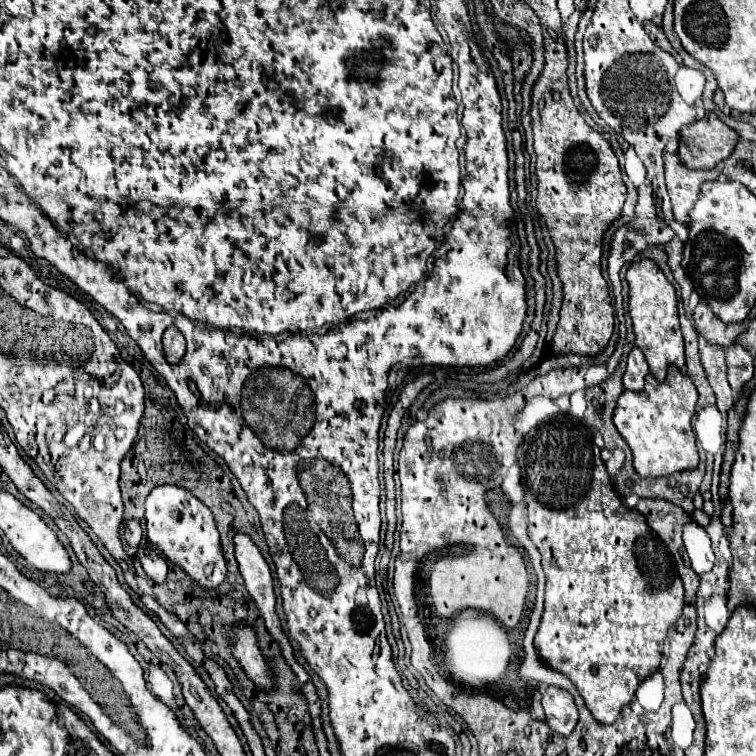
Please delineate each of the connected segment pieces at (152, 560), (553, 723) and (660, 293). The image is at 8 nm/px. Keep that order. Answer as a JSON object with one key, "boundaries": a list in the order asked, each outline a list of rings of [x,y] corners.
{"boundaries":[[[[140,547],[138,549],[138,559],[146,571],[146,575],[150,579],[154,579],[154,583],[162,583],[166,579],[166,571],[168,571],[168,565],[166,565],[166,559],[162,555],[158,555],[156,551],[152,549],[146,549],[146,547]]],[[[548,687],[542,697],[542,707],[546,713],[546,723],[554,733],[568,737],[578,721],[578,709],[568,691],[560,687]]],[[[650,259],[632,263],[626,271],[626,281],[630,287],[630,317],[634,323],[636,347],[642,349],[654,379],[664,381],[668,365],[676,365],[680,371],[684,369],[684,341],[678,323],[676,291],[660,267]]]]}

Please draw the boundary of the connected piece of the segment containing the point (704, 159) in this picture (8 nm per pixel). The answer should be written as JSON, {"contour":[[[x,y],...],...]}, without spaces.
{"contour":[[[708,111],[704,119],[680,131],[678,157],[688,169],[714,169],[722,159],[730,157],[736,143],[736,131]]]}

